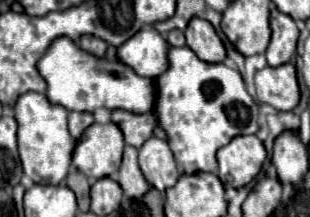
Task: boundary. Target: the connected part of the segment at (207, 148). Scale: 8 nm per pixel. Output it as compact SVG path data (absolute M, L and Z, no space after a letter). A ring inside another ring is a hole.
M183 46L169 50L169 64L169 70L157 78L155 114L159 126L167 132L175 160L187 174L199 170L217 172L217 150L235 136L247 136L259 130L259 104L245 90L239 70L223 62L203 62L191 48Z

